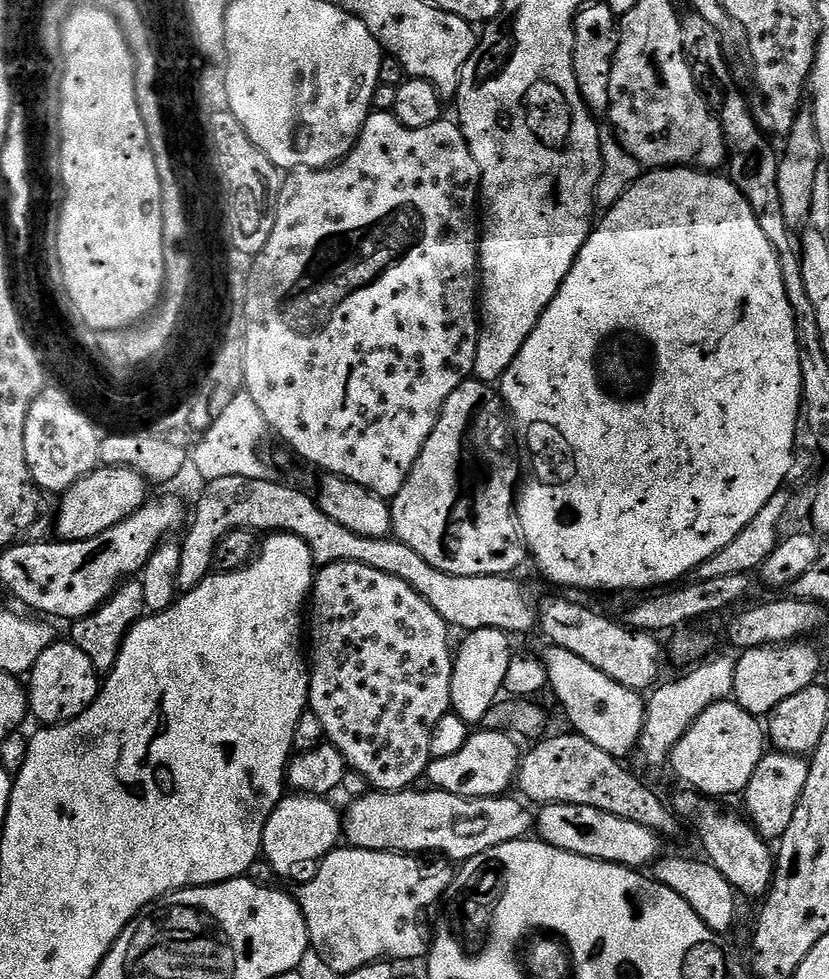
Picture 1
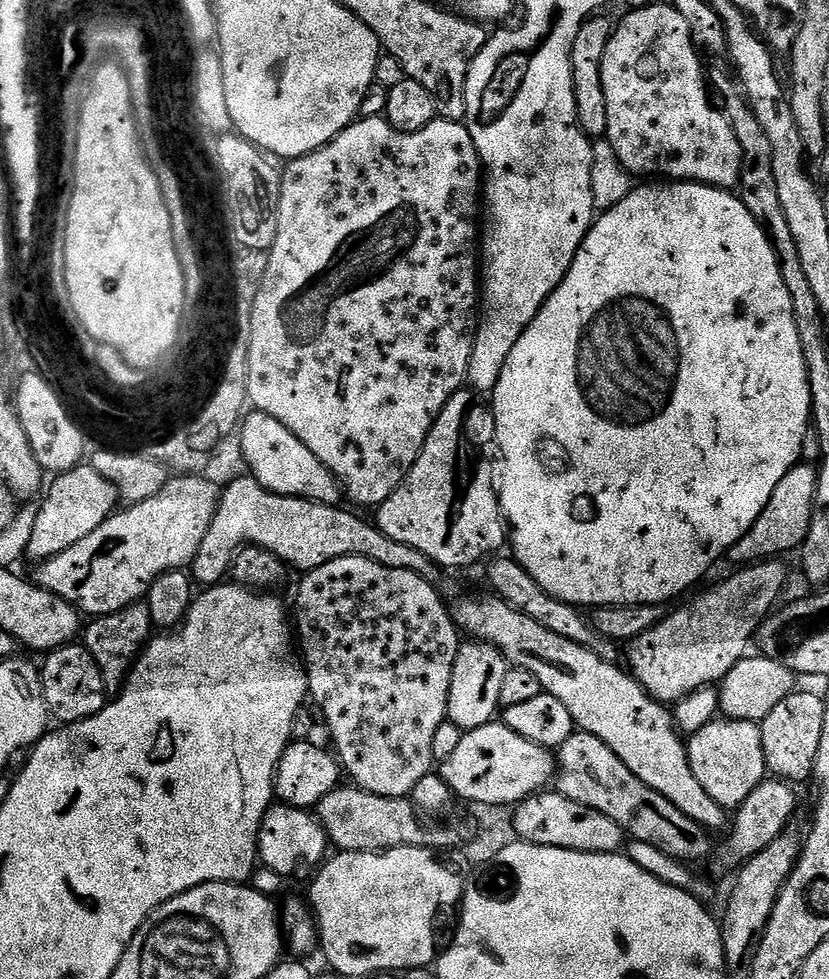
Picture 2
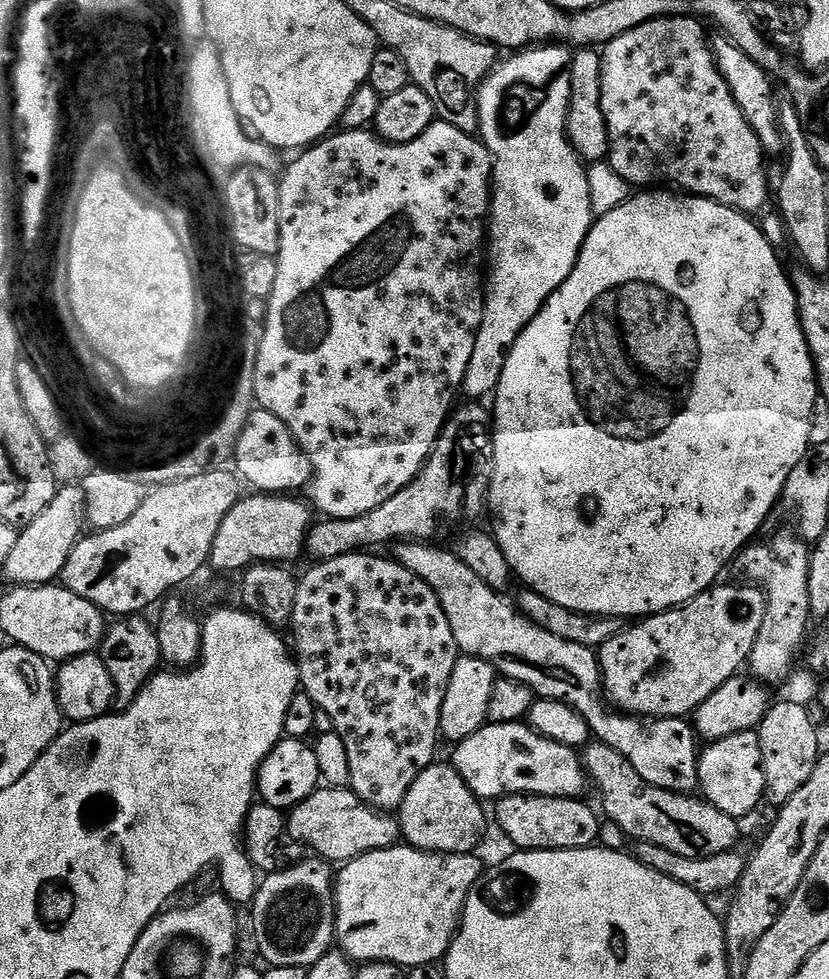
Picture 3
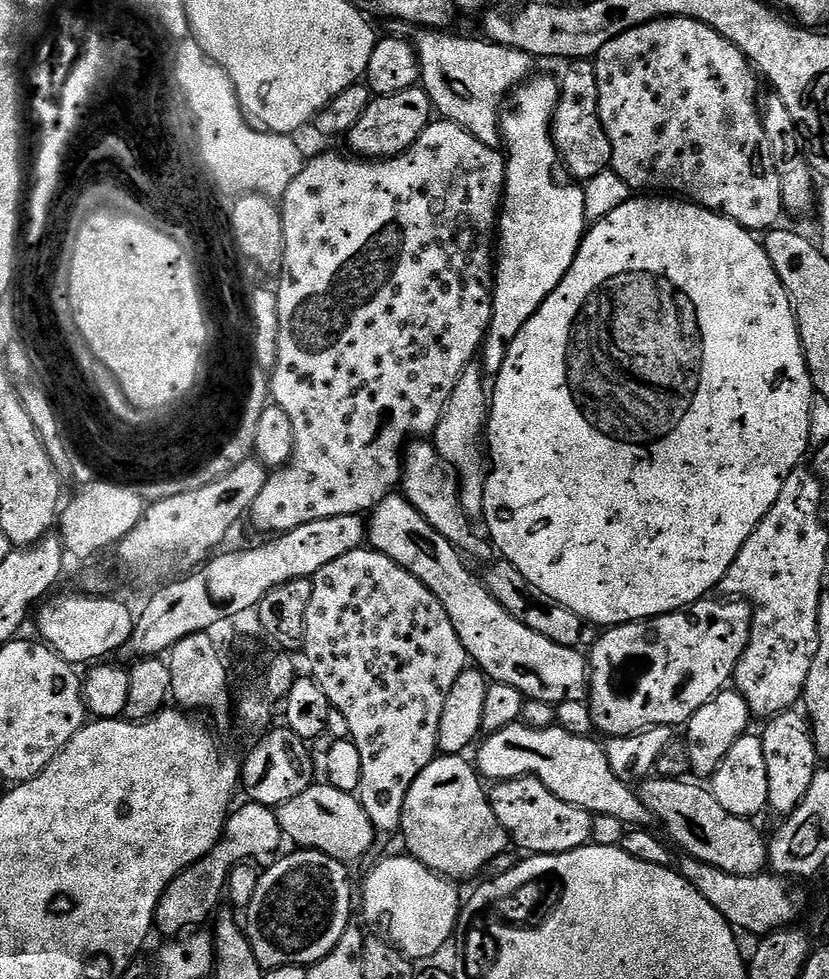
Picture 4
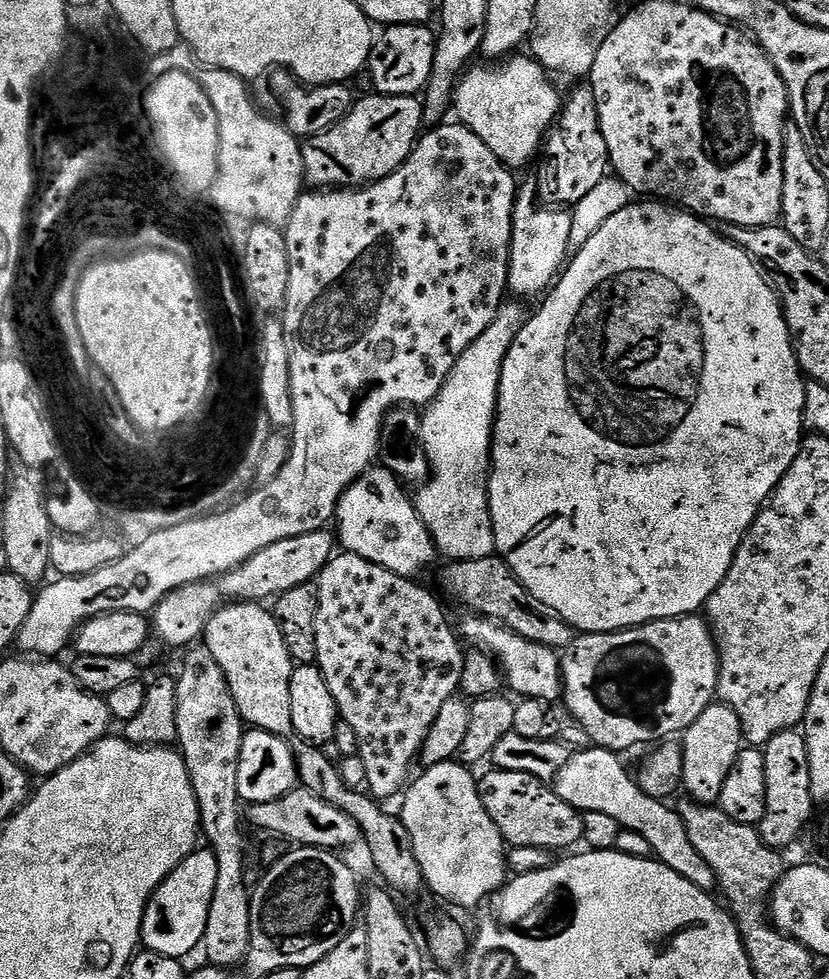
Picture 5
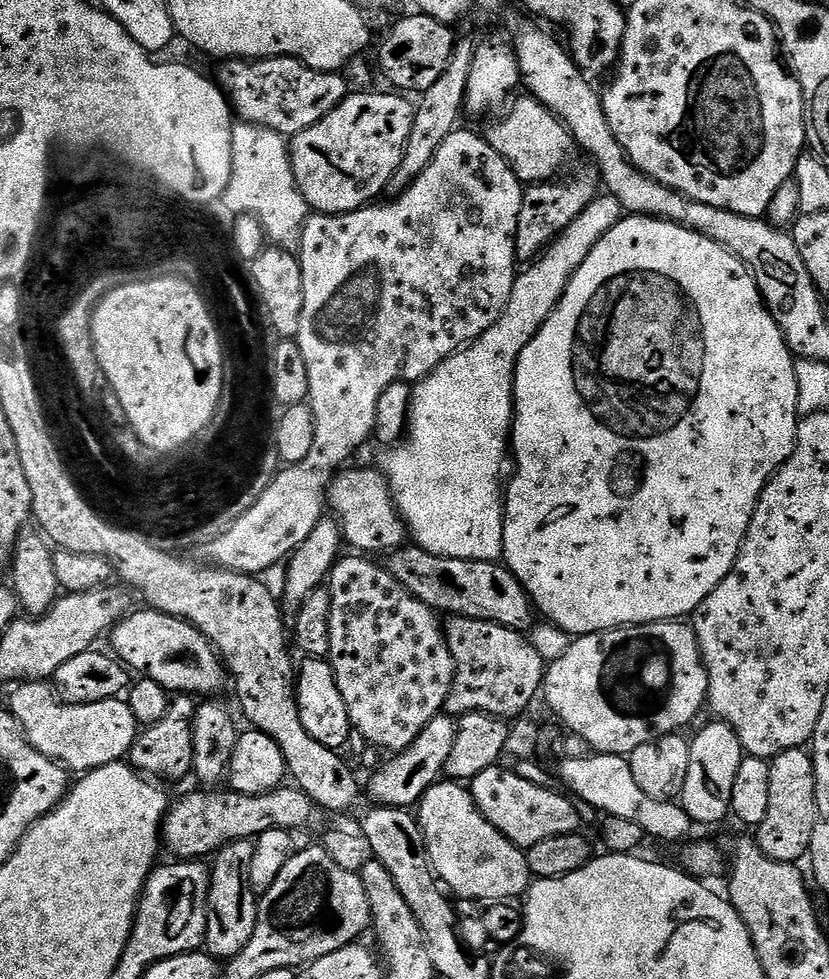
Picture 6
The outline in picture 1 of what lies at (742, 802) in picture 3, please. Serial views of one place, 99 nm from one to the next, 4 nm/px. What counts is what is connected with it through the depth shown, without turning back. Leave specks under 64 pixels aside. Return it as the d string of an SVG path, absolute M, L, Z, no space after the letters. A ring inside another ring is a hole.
M731 699L718 702L706 710L690 726L690 730L672 748L670 769L684 783L685 789L691 790L704 798L716 796L732 796L743 793L750 782L758 762L762 762L766 751L766 728L757 717L751 716L746 710L739 708Z

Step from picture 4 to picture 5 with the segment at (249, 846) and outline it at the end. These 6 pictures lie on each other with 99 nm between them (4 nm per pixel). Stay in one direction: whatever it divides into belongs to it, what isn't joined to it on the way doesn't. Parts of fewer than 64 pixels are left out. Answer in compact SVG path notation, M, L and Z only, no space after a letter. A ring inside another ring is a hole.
M200 846L191 852L148 899L142 918L140 939L143 947L154 954L180 960L199 949L206 934L206 918L210 918L210 902L218 886L218 858L211 847Z

